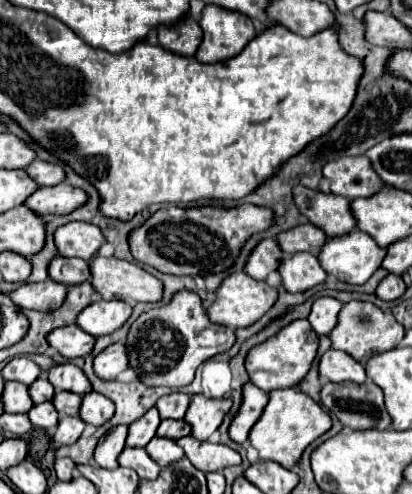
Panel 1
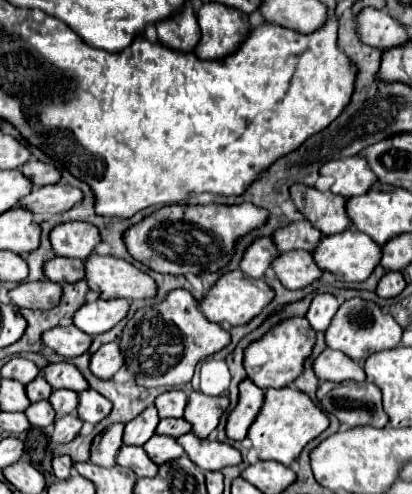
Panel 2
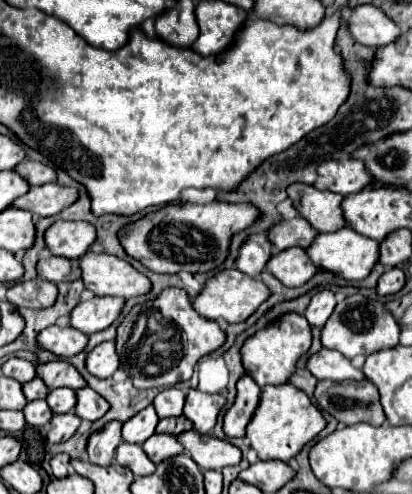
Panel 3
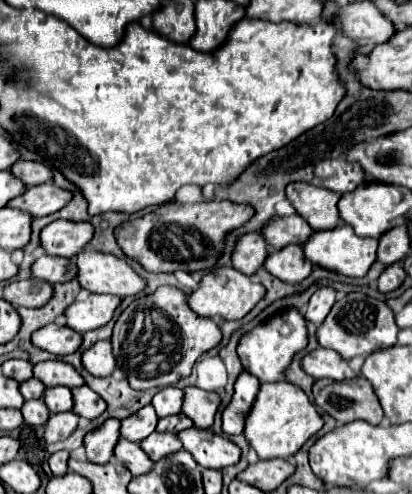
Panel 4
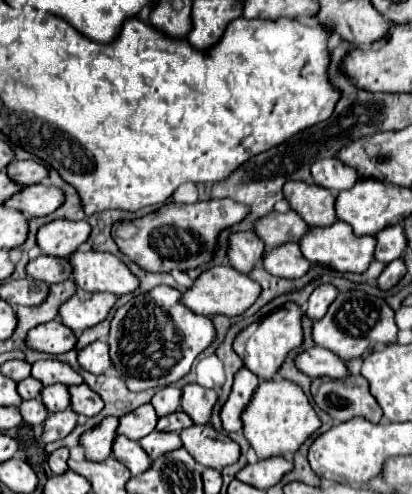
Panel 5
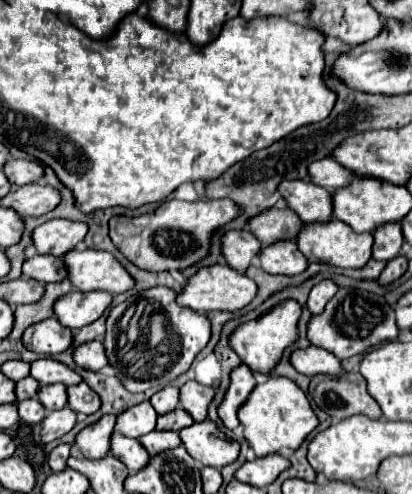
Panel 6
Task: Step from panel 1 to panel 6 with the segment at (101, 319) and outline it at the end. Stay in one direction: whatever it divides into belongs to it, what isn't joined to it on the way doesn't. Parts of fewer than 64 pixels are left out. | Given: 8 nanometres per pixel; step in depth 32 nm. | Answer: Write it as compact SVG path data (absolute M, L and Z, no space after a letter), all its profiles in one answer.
M72 290L56 300L54 314L60 324L72 330L78 330L94 322L96 318L100 318L110 306L110 302L112 302L112 296L108 292L94 290L94 292L80 294L78 290Z

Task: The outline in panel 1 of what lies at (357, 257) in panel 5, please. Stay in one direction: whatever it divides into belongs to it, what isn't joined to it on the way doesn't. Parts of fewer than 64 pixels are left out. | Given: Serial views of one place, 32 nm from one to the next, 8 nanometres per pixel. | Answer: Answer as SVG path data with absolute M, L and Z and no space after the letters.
M358 228L344 236L328 238L318 252L320 266L350 284L364 284L382 264L382 258L384 248Z

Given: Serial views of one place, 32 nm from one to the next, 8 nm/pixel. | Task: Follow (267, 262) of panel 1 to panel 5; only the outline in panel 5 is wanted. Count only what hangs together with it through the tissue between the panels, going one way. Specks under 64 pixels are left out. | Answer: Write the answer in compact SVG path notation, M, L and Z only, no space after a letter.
M232 232L228 238L228 250L226 256L238 272L248 274L254 266L254 262L262 256L264 244L254 232Z

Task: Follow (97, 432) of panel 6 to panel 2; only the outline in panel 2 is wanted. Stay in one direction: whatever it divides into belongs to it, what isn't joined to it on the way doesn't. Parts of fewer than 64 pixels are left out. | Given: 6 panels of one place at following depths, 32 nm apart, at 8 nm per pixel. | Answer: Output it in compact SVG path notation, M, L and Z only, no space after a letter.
M112 424L102 434L94 436L90 446L90 462L112 468L116 464L116 452L122 446L122 430L124 424Z

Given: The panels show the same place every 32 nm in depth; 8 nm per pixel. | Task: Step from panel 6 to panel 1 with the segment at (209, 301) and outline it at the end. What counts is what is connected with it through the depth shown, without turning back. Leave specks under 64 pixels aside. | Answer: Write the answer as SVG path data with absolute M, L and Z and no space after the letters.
M234 272L222 280L222 284L214 292L216 300L206 304L206 314L212 322L230 326L230 328L244 328L256 322L278 298L276 288L268 286L264 280L252 280L246 272Z

